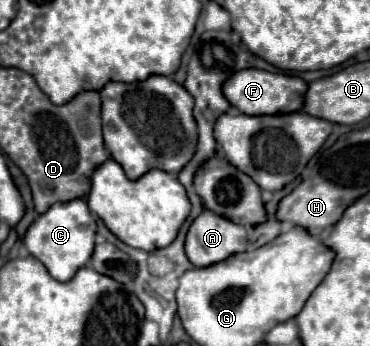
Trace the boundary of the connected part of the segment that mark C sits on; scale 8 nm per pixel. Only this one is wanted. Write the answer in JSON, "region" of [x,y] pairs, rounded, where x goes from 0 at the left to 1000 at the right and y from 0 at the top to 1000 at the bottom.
{"region":[[[208,572],[192,584],[143,590],[122,618],[111,618],[78,653],[62,705],[100,751],[122,763],[122,775],[149,809],[181,815],[192,809],[192,798],[203,798],[214,775],[224,775],[241,757],[246,728],[257,717],[257,671],[262,671],[262,647],[235,601],[235,584],[224,572]]]}

